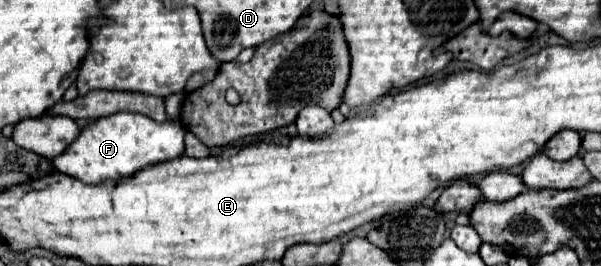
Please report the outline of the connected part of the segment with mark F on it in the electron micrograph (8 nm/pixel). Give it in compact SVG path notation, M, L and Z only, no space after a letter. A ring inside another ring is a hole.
M115 112L115 116L103 116L87 124L79 138L75 138L67 150L53 158L55 170L79 178L87 184L99 184L105 180L121 180L143 166L173 160L183 154L183 132L179 122L155 122L149 116L137 112Z

